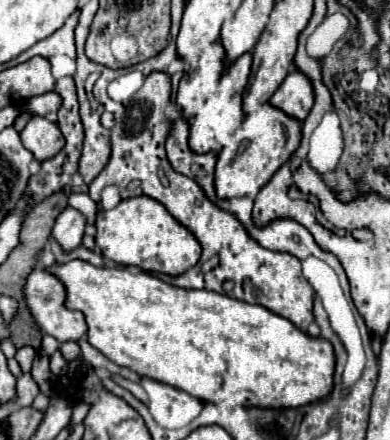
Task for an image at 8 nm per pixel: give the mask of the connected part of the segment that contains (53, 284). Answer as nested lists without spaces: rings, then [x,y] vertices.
[[[35,268],[27,278],[25,298],[31,308],[31,314],[37,320],[39,330],[51,334],[57,342],[79,340],[87,332],[87,322],[83,318],[83,314],[79,314],[77,310],[67,310],[67,306],[63,306],[63,298],[67,298],[67,290],[63,290],[63,282],[59,282],[59,278],[55,278],[55,274],[47,274],[47,270],[43,270],[43,268]]]

